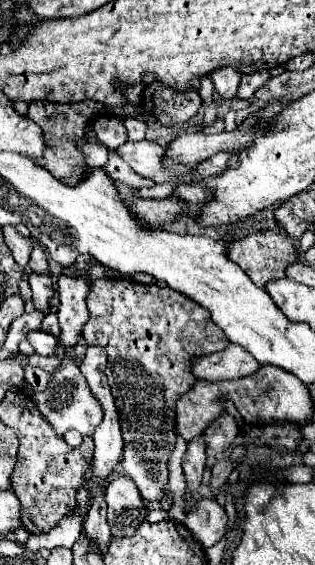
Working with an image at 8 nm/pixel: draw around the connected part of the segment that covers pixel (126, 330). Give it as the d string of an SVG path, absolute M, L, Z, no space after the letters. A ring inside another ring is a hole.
M99 279L93 283L91 293L87 295L89 321L83 327L83 339L87 345L101 345L107 351L107 379L115 395L115 405L121 419L123 431L123 469L135 481L141 497L145 501L163 501L167 499L169 485L169 467L167 459L175 449L177 439L177 421L175 421L175 403L185 395L195 377L191 375L191 357L209 355L229 345L227 335L211 321L211 315L201 305L193 303L189 297L159 285L141 285L127 279Z

